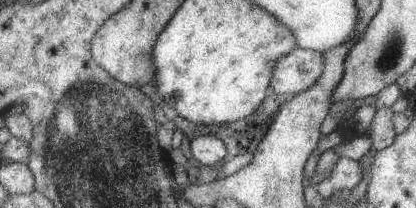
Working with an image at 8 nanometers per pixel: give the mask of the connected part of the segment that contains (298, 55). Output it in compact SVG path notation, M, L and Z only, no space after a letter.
M303 48L292 49L288 55L278 57L272 65L269 86L274 94L296 96L312 87L322 75L322 54Z

